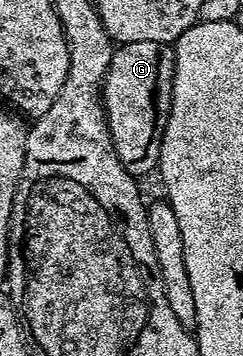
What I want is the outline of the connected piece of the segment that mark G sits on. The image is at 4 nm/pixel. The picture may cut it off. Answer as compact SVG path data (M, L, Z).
M134 41L119 44L112 52L104 78L104 116L108 119L118 161L122 161L131 175L143 177L147 171L157 170L170 113L175 68L176 52L171 43Z

